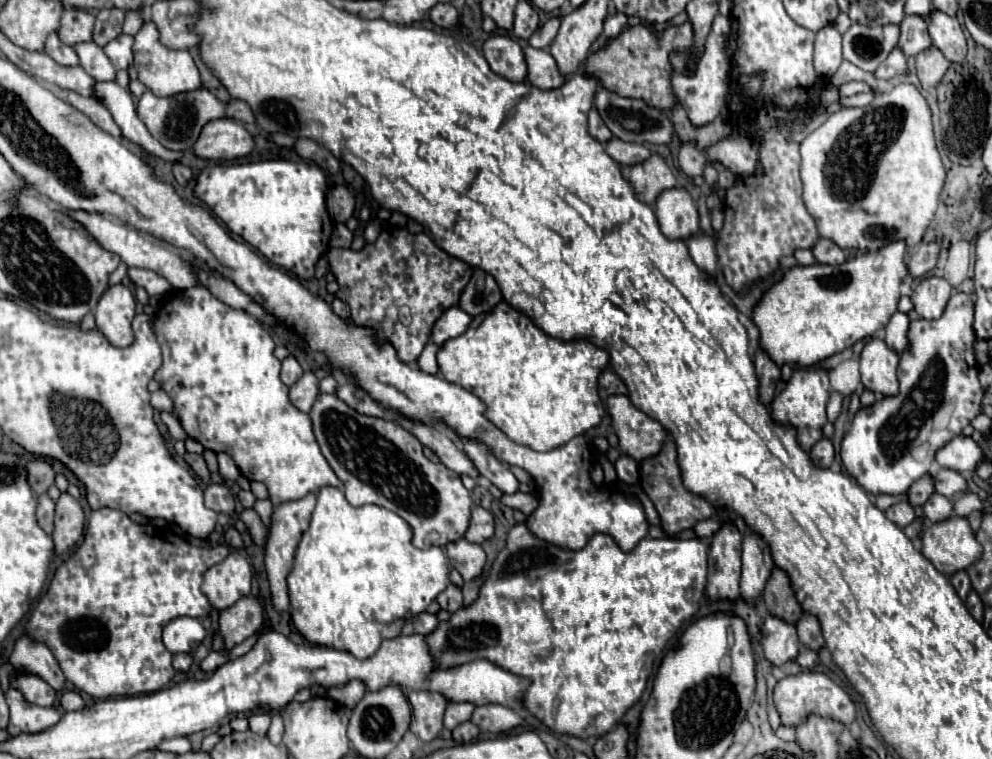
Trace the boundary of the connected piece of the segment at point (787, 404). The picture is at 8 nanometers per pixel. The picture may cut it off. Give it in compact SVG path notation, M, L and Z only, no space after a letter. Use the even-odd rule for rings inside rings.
M797 368L789 378L785 390L771 402L771 416L779 420L779 424L791 424L799 432L799 444L811 450L817 440L821 440L821 428L827 422L825 416L825 400L829 398L829 382L827 372L821 368Z

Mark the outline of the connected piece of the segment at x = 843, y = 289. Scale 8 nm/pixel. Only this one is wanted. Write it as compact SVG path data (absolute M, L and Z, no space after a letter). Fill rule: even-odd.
M891 242L877 252L859 254L839 266L793 266L783 278L771 284L759 302L753 306L753 324L759 330L759 348L775 360L775 364L797 364L797 366L815 366L845 348L851 348L863 338L871 338L877 330L885 328L889 318L897 312L899 302L899 284L909 274L905 266L905 242Z

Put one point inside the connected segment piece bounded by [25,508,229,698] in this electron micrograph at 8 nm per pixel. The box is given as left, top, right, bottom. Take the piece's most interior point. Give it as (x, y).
(102, 617)

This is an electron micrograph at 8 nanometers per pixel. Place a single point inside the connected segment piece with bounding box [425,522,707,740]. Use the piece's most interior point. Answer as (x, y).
(611, 613)

